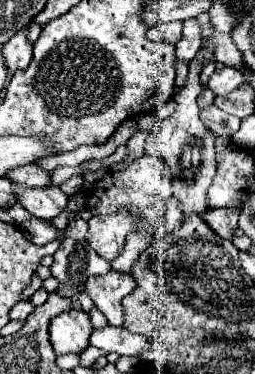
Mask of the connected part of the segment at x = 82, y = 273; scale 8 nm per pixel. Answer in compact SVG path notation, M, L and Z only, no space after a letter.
M74 216L74 220L68 222L62 230L64 240L60 242L60 248L54 254L54 264L50 266L52 276L60 280L58 294L68 298L82 292L92 274L106 274L112 270L110 262L102 260L102 256L86 244L86 228L88 224L80 216Z

